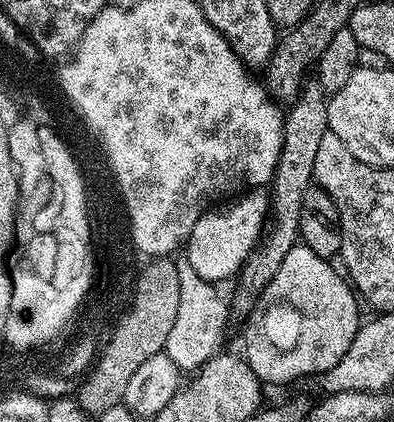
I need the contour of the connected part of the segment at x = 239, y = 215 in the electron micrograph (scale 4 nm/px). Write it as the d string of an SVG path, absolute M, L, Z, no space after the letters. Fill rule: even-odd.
M249 191L238 196L234 205L222 204L220 207L210 208L202 213L193 230L189 232L187 263L195 267L195 271L204 281L222 283L228 277L236 278L240 274L245 260L253 253L253 248L261 240L267 225L271 201L266 194L264 197L261 193L264 192ZM221 207L222 209L217 209Z

